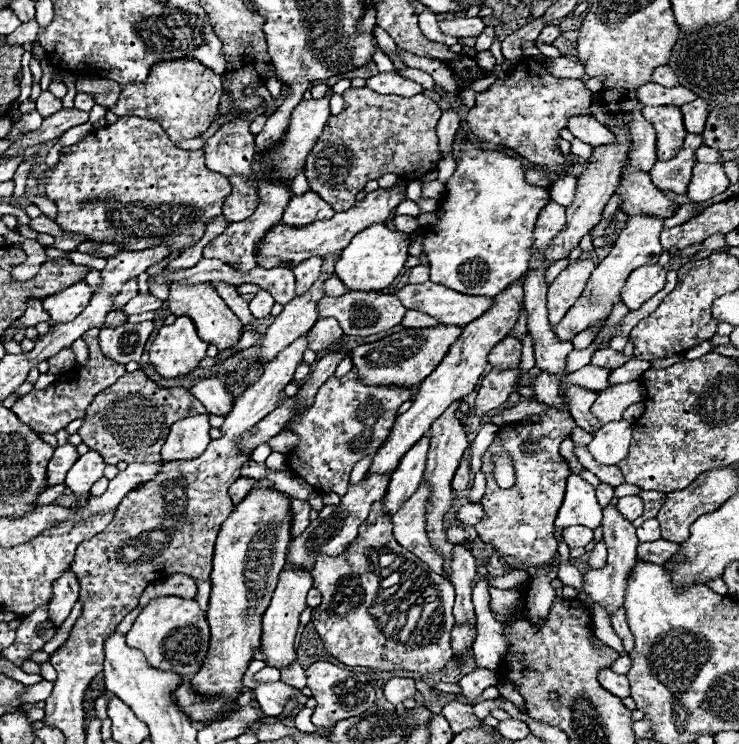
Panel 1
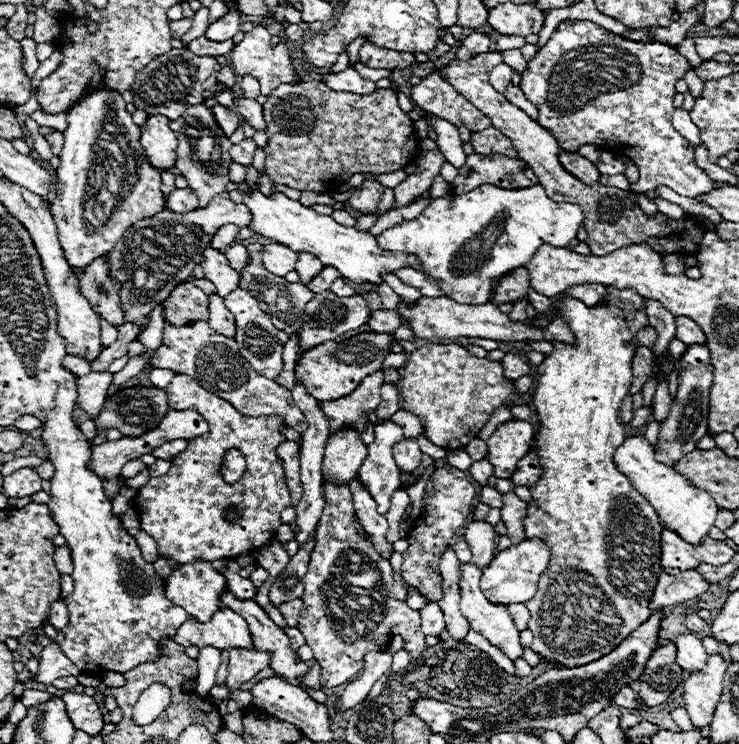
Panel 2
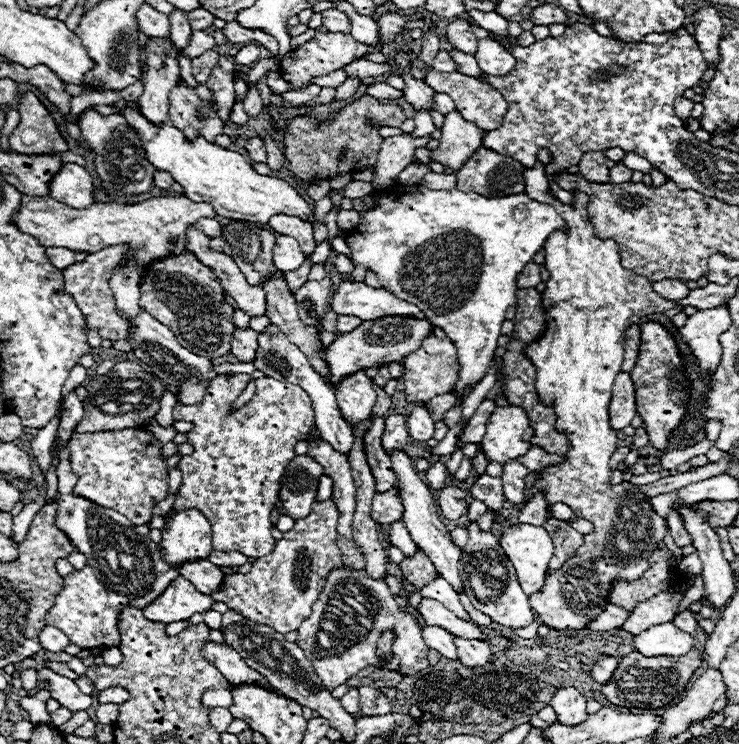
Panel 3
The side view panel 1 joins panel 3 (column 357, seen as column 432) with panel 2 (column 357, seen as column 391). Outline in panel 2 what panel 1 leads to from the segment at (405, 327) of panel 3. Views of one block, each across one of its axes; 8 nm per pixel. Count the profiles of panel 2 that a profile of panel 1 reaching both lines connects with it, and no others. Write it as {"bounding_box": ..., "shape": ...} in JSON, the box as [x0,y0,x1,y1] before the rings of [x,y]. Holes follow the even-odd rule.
{"bounding_box":[294,332,392,402],"shape":[[[364,332],[344,342],[332,342],[332,340],[322,342],[312,350],[306,350],[298,358],[294,366],[294,378],[302,382],[306,394],[314,396],[320,402],[342,398],[344,394],[350,394],[350,390],[356,390],[358,382],[362,382],[366,374],[374,374],[374,370],[382,370],[382,362],[388,354],[390,344],[392,344],[390,336],[378,332]]]}

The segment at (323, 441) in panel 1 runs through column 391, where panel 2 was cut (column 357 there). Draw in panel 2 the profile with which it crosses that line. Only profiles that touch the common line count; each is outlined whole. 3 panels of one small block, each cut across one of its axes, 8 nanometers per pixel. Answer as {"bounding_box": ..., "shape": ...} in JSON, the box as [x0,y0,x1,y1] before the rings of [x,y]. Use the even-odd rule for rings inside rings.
{"bounding_box":[318,370,384,436],"shape":[[[378,370],[366,376],[354,392],[338,400],[324,400],[318,402],[322,412],[330,422],[330,436],[342,428],[354,428],[360,434],[366,430],[368,410],[376,410],[380,402],[380,388],[384,382],[384,372]]]}

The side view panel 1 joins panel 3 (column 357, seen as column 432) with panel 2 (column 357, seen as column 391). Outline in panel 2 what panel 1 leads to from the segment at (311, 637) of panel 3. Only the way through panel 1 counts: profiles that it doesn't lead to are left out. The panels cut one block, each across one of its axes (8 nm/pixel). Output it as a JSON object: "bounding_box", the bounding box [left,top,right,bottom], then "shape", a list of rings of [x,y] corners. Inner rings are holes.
{"bounding_box":[298,484,426,688],"shape":[[[322,484],[322,492],[326,494],[326,510],[322,512],[322,518],[318,522],[316,544],[310,554],[308,574],[304,578],[304,596],[302,596],[304,608],[300,612],[298,630],[306,638],[306,644],[312,648],[314,660],[318,660],[318,664],[322,668],[320,684],[334,688],[334,686],[348,682],[364,666],[366,652],[386,646],[390,642],[390,638],[396,634],[400,634],[404,638],[404,648],[410,652],[412,662],[418,660],[418,656],[426,650],[426,644],[424,644],[424,634],[420,630],[420,614],[416,610],[408,608],[404,602],[394,600],[394,596],[392,596],[392,584],[394,584],[392,566],[366,540],[364,528],[356,520],[350,488]],[[352,554],[358,554],[360,562],[350,562]]]}

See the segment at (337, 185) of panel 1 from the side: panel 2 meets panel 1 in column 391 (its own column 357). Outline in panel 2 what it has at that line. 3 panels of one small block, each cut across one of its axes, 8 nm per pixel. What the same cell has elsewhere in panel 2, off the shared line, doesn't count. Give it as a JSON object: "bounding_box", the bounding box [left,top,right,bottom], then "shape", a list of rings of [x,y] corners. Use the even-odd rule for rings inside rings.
{"bounding_box":[258,80,420,196],"shape":[[[318,80],[298,82],[296,86],[278,86],[278,90],[274,90],[264,104],[264,120],[268,144],[264,146],[266,164],[264,174],[258,176],[258,190],[266,196],[276,194],[274,184],[290,186],[300,192],[334,192],[358,172],[382,174],[402,170],[418,158],[420,150],[420,138],[414,130],[414,122],[398,106],[396,92],[392,88],[376,88],[372,94],[360,96],[350,92],[334,92]]]}

